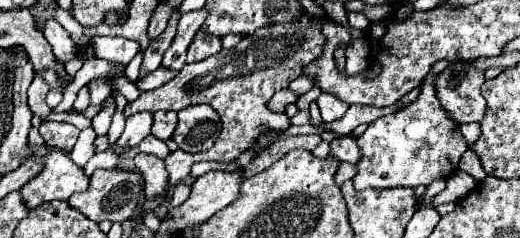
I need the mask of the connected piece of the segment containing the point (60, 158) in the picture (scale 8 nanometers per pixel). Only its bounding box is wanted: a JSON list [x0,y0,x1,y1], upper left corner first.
[20,145,88,209]

